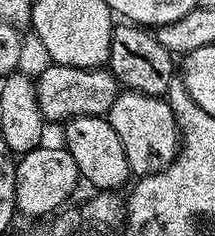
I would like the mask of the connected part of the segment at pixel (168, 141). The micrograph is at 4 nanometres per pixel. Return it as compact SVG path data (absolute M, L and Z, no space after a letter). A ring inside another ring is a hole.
M122 90L119 91L116 102L112 102L108 119L124 146L128 166L135 177L156 174L178 157L180 133L169 99Z

